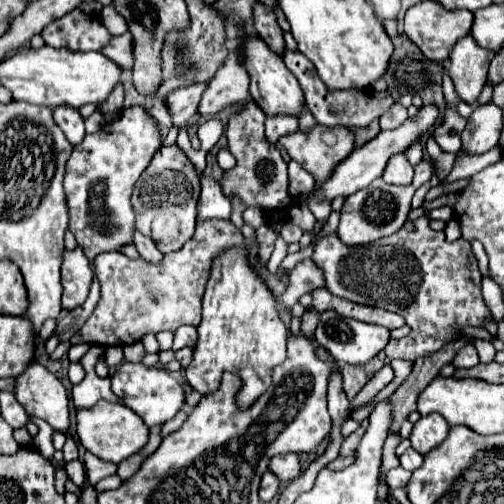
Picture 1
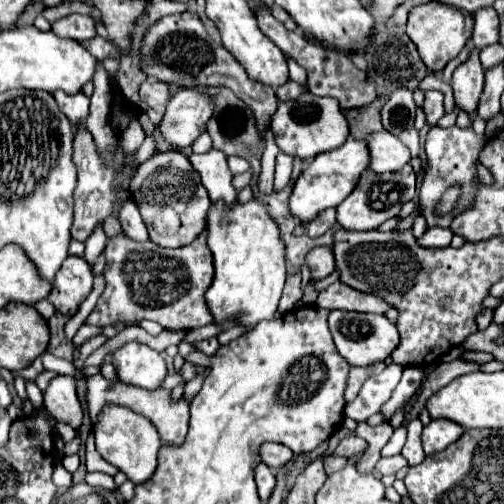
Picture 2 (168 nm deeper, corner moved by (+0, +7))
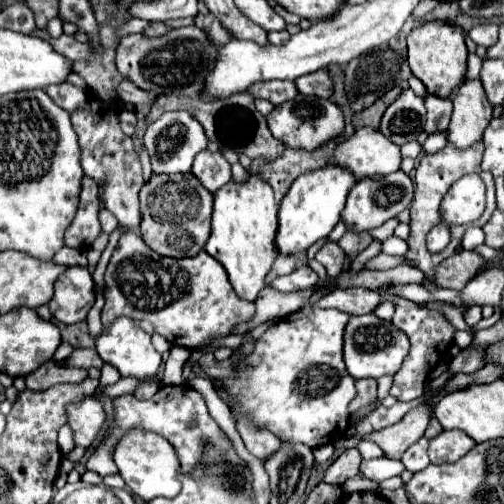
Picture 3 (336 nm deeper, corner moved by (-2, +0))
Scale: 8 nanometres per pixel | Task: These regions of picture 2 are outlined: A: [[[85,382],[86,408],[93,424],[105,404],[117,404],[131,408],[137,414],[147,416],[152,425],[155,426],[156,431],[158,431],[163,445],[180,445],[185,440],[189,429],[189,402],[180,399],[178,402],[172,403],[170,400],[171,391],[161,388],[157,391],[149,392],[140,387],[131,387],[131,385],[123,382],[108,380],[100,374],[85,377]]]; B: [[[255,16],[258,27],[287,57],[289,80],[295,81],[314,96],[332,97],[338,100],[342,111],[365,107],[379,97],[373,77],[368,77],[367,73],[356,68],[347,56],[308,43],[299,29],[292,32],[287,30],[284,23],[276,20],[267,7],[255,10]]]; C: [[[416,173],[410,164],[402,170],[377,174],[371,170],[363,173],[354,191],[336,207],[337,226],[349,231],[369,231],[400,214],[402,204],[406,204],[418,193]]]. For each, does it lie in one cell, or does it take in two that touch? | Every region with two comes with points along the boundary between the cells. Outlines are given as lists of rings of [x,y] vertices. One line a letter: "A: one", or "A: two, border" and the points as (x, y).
A: one
B: two, border (287, 58), (293, 59), (305, 71), (305, 88)
C: one

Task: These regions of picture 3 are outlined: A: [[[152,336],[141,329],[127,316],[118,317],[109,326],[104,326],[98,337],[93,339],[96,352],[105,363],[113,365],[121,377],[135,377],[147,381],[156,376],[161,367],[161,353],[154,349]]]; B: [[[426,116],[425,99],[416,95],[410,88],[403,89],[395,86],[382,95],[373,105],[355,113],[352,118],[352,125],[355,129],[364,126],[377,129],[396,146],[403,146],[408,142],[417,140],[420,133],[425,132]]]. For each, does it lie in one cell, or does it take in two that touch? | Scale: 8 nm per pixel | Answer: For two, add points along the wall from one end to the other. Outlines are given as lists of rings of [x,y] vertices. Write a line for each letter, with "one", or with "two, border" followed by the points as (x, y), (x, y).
A: one
B: two, border (403, 90), (381, 114), (378, 125), (379, 129)

